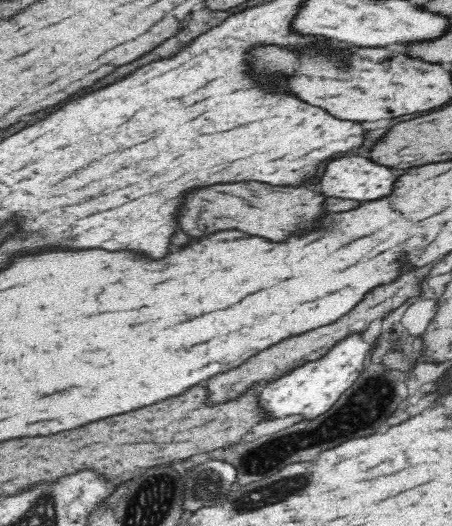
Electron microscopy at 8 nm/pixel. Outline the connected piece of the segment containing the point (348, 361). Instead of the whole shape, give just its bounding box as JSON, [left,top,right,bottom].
[258,333,376,420]

